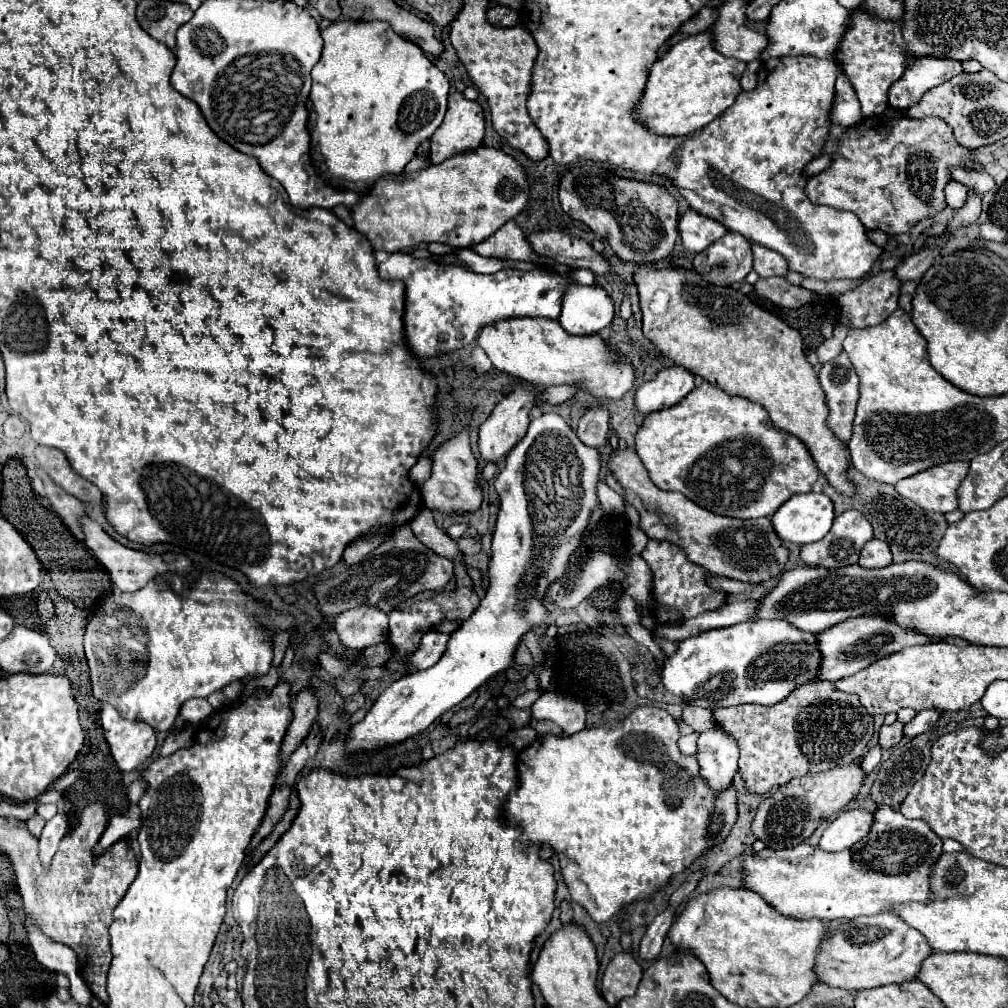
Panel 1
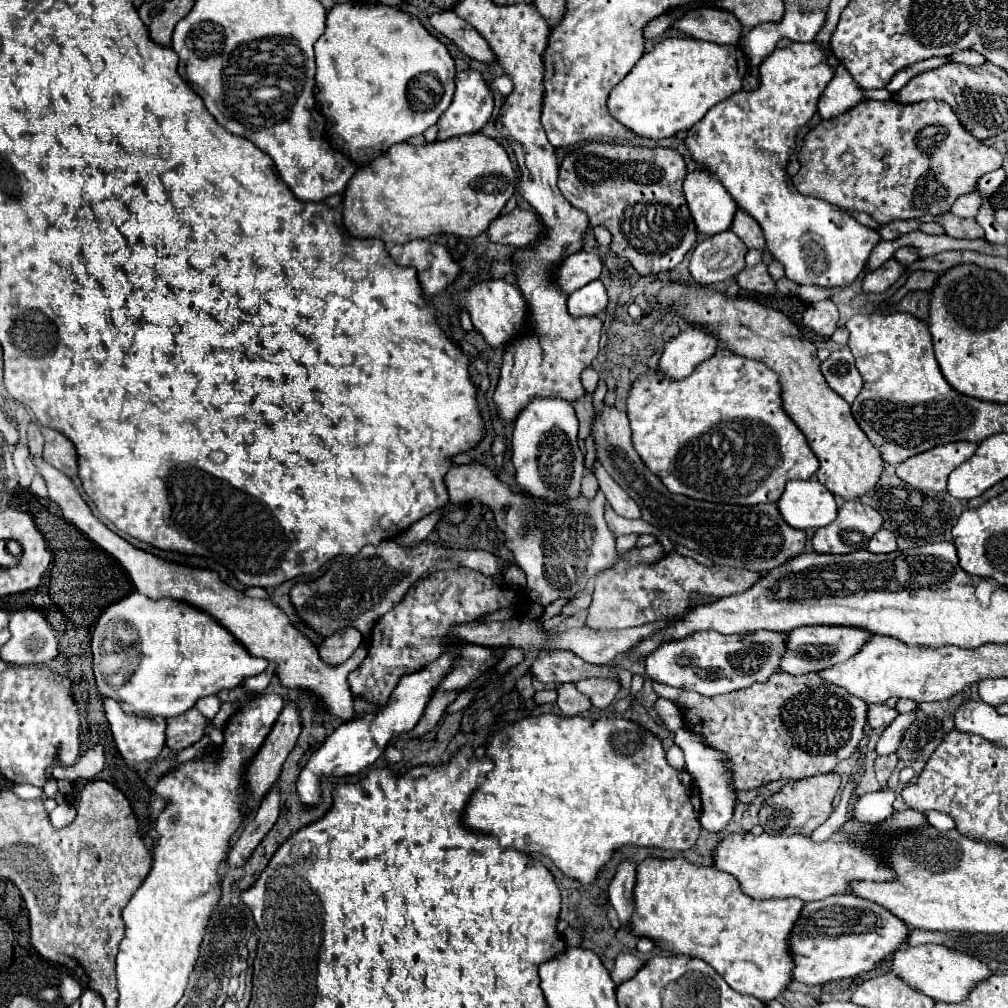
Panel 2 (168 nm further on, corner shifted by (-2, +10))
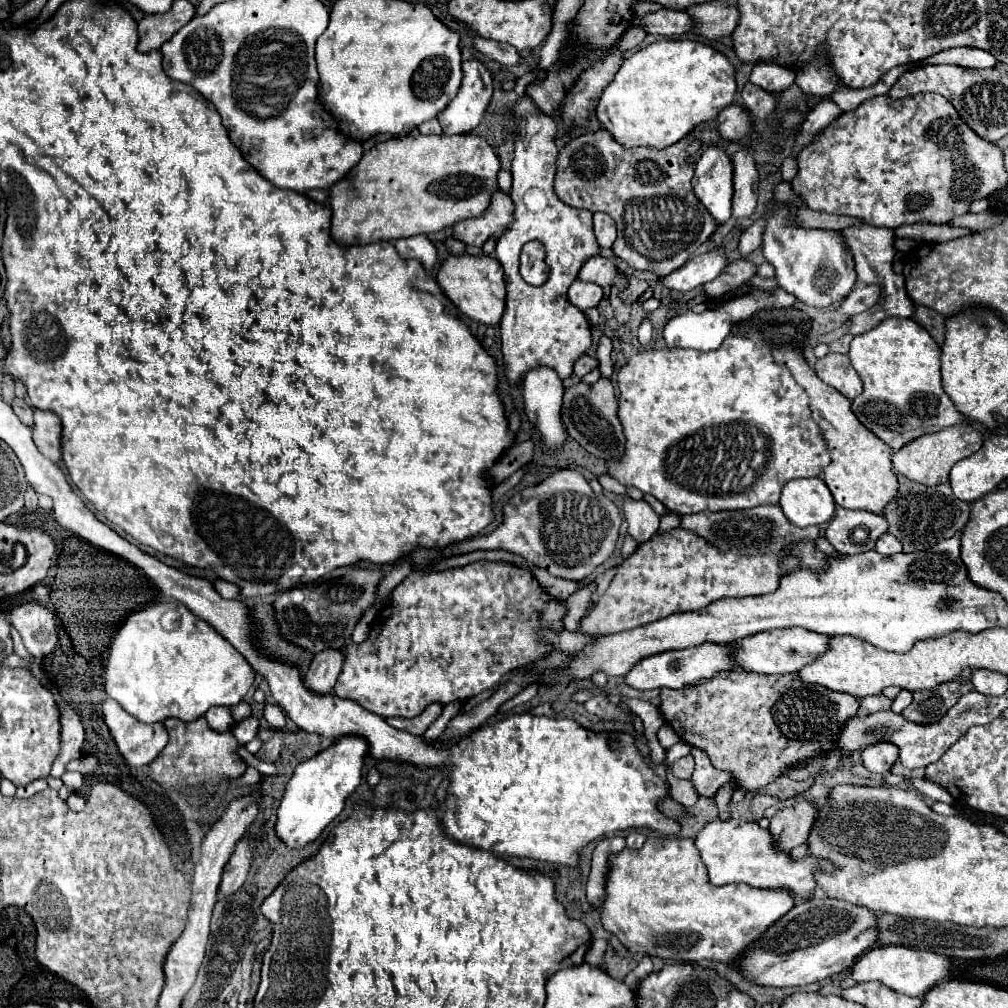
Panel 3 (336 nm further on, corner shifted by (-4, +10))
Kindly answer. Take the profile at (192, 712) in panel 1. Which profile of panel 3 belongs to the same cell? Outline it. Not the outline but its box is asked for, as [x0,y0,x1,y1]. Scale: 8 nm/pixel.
[205,706,235,732]

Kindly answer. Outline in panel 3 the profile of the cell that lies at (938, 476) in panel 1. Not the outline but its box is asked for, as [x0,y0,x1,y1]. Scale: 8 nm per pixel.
[893,422,983,486]

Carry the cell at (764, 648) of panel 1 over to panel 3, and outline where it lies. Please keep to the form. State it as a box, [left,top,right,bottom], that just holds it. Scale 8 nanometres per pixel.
[625,644,733,690]

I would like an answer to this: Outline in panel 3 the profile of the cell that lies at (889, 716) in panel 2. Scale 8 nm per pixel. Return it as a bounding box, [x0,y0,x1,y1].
[859,694,891,714]

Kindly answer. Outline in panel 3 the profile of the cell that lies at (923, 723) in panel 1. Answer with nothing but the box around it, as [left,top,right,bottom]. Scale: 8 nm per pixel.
[861,742,899,774]

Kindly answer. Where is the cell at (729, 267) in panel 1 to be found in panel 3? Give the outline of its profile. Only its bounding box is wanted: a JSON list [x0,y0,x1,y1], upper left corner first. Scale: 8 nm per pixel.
[659,250,727,292]

